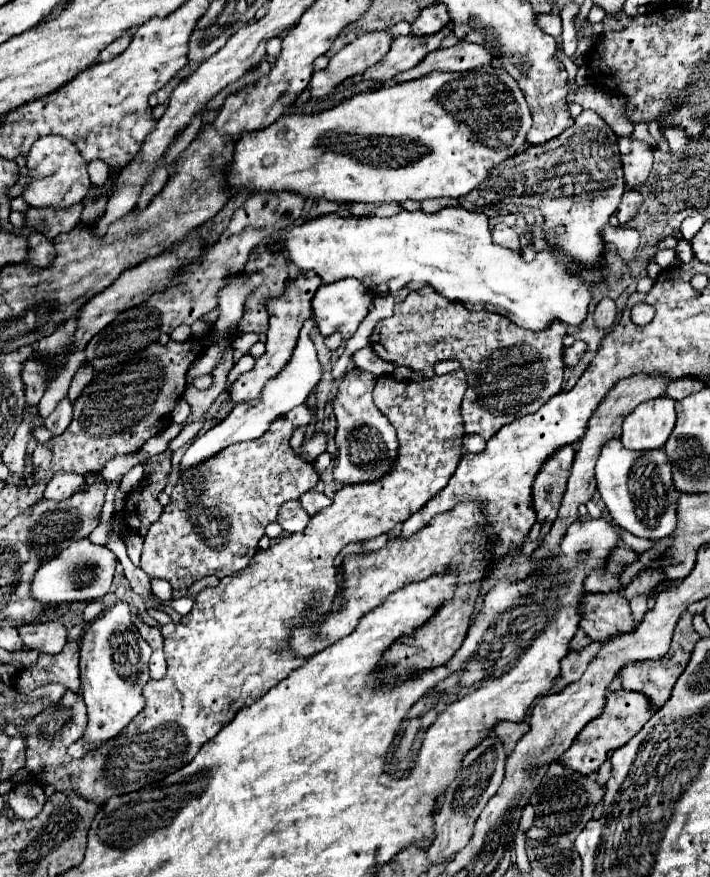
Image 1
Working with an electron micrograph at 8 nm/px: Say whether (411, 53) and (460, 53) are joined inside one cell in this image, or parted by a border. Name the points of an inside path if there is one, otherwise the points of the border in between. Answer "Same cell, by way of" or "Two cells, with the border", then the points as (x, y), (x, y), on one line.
Two cells, with the border (392, 83), (396, 75), (413, 69), (428, 53), (433, 53), (441, 48)

